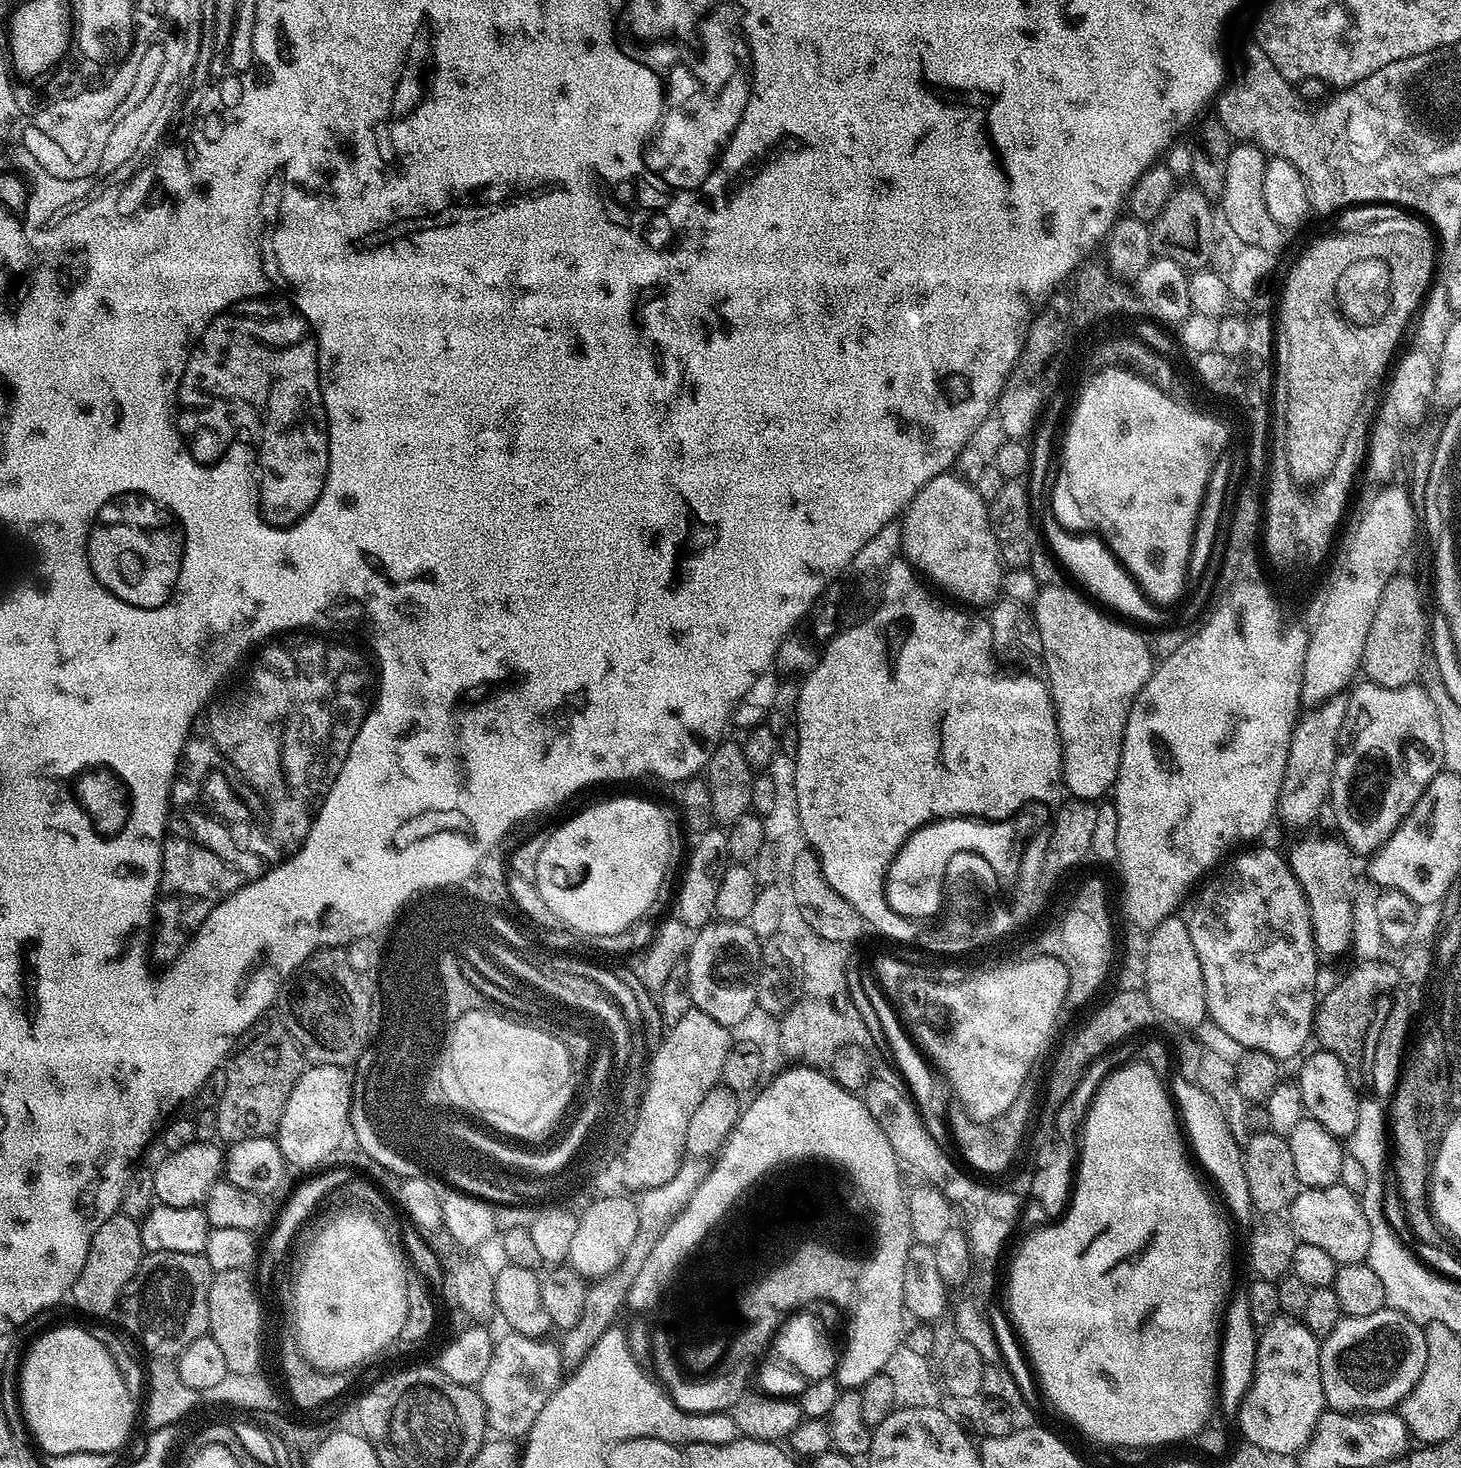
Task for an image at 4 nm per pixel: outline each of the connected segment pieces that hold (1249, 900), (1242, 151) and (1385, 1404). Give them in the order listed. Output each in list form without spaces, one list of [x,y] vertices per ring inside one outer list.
[[[1256,848],[1253,852],[1244,852],[1241,856],[1234,857],[1228,865],[1226,864],[1215,873],[1217,876],[1204,889],[1202,889],[1203,887],[1199,889],[1199,892],[1201,891],[1200,897],[1197,898],[1196,905],[1192,908],[1192,916],[1187,917],[1190,942],[1194,942],[1194,954],[1198,954],[1198,962],[1202,966],[1202,978],[1206,986],[1208,1020],[1211,1023],[1216,1023],[1234,1043],[1241,1044],[1239,1046],[1241,1049],[1270,1054],[1276,1060],[1287,1062],[1287,1060],[1294,1059],[1296,1055],[1299,1057],[1305,1051],[1305,1049],[1303,1050],[1304,1043],[1310,1040],[1314,1032],[1318,1003],[1318,991],[1316,992],[1318,953],[1316,951],[1316,939],[1312,933],[1312,911],[1298,878],[1292,873],[1292,867],[1288,865],[1287,859],[1283,855],[1279,856],[1274,849]]]
[[[1243,142],[1232,146],[1226,161],[1225,190],[1218,199],[1218,208],[1224,211],[1228,228],[1241,245],[1258,246],[1258,250],[1280,254],[1286,232],[1278,226],[1278,222],[1274,222],[1274,218],[1270,218],[1270,210],[1266,210],[1266,198],[1262,194],[1262,178],[1268,161],[1269,157],[1258,146]]]
[[[1387,1306],[1374,1314],[1344,1316],[1334,1326],[1334,1330],[1330,1330],[1330,1334],[1323,1337],[1320,1346],[1320,1373],[1322,1374],[1322,1390],[1324,1391],[1325,1405],[1334,1412],[1351,1412],[1353,1414],[1367,1414],[1369,1412],[1382,1412],[1395,1409],[1400,1401],[1406,1398],[1406,1394],[1410,1394],[1410,1390],[1416,1385],[1418,1378],[1422,1378],[1422,1370],[1425,1366],[1426,1338],[1424,1337],[1424,1330],[1421,1325],[1415,1324],[1409,1316],[1403,1316],[1402,1313],[1395,1312],[1395,1310]]]

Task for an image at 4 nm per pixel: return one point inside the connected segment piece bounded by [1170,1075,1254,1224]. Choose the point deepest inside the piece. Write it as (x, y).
(1205, 1124)

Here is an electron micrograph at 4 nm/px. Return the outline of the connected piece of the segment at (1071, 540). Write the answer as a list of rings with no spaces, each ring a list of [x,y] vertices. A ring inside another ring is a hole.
[[[1051,512],[1045,513],[1040,520],[1040,524],[1044,530],[1044,537],[1042,537],[1043,543],[1047,545],[1053,556],[1055,556],[1059,567],[1068,576],[1069,574],[1072,575],[1077,580],[1075,583],[1093,601],[1099,602],[1105,609],[1113,608],[1113,610],[1108,609],[1113,613],[1121,612],[1121,614],[1116,613],[1121,617],[1129,616],[1129,618],[1124,617],[1129,621],[1140,620],[1140,624],[1144,626],[1147,626],[1152,620],[1160,620],[1160,615],[1157,615],[1153,607],[1148,607],[1148,604],[1144,603],[1144,600],[1141,600],[1143,591],[1140,589],[1139,584],[1120,565],[1120,561],[1117,560],[1116,555],[1109,550],[1108,545],[1099,536],[1095,534],[1077,534],[1068,531],[1067,528],[1062,527],[1056,516]]]

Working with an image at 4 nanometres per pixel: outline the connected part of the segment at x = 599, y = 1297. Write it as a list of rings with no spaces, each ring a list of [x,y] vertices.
[[[685,1158],[680,1161],[680,1169],[670,1178],[670,1182],[664,1182],[662,1186],[648,1189],[635,1197],[638,1210],[638,1230],[634,1234],[634,1242],[630,1242],[630,1250],[622,1258],[622,1262],[615,1271],[599,1279],[596,1285],[591,1285],[586,1294],[586,1306],[582,1310],[582,1318],[578,1326],[574,1326],[569,1332],[563,1333],[558,1340],[561,1362],[568,1370],[575,1370],[583,1360],[598,1346],[598,1340],[602,1334],[606,1334],[608,1328],[617,1323],[616,1311],[625,1307],[630,1286],[634,1286],[634,1278],[642,1266],[646,1266],[646,1258],[650,1258],[650,1250],[658,1246],[658,1238],[674,1222],[677,1214],[686,1207],[690,1198],[694,1198],[694,1192],[698,1190],[700,1183],[708,1177],[710,1164],[704,1158]]]

